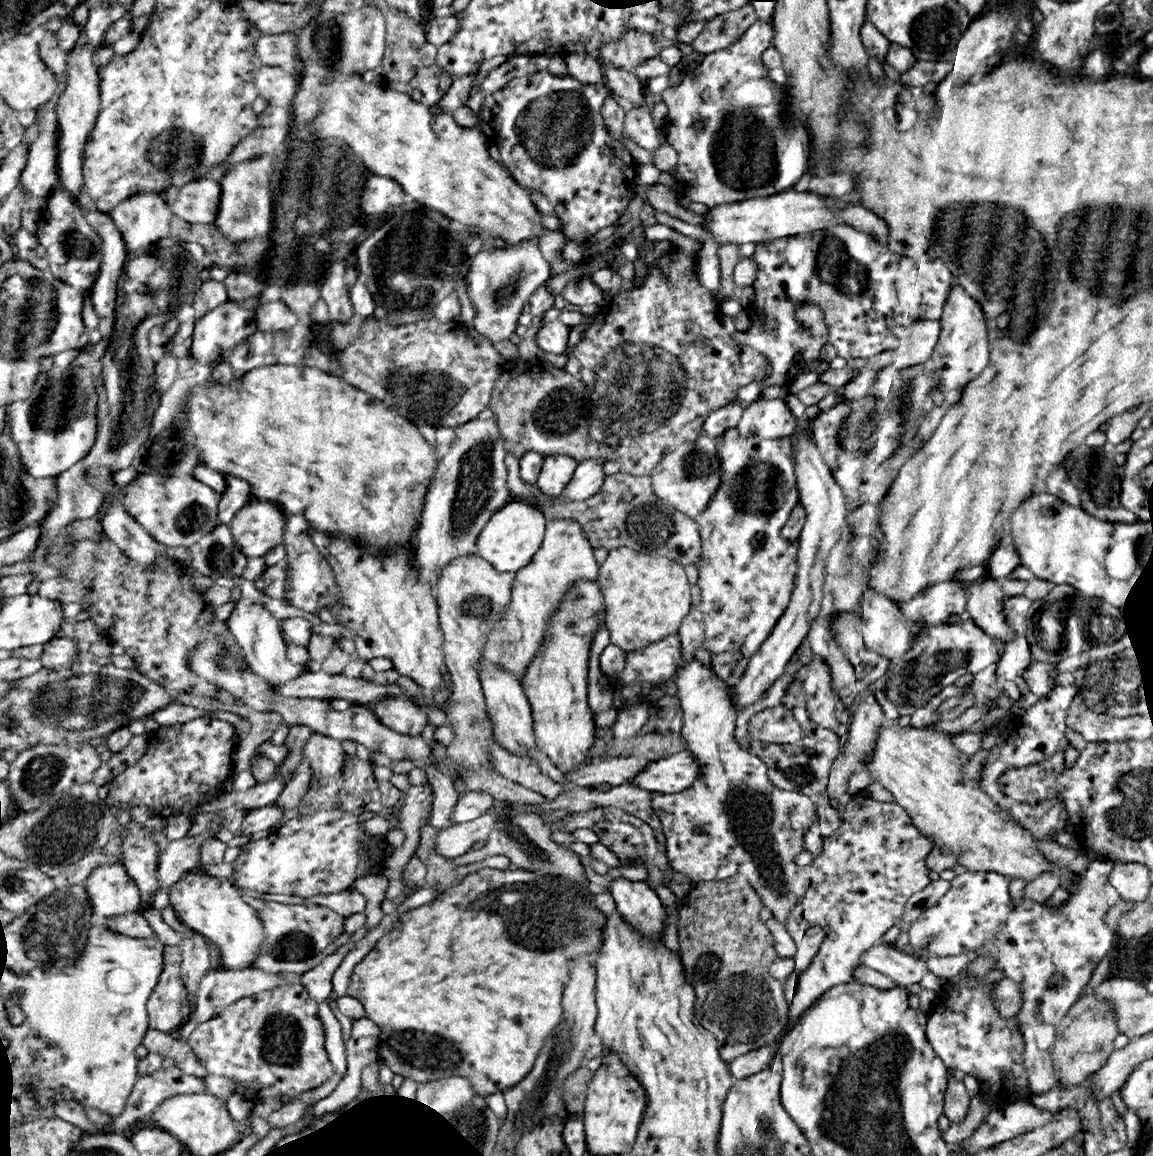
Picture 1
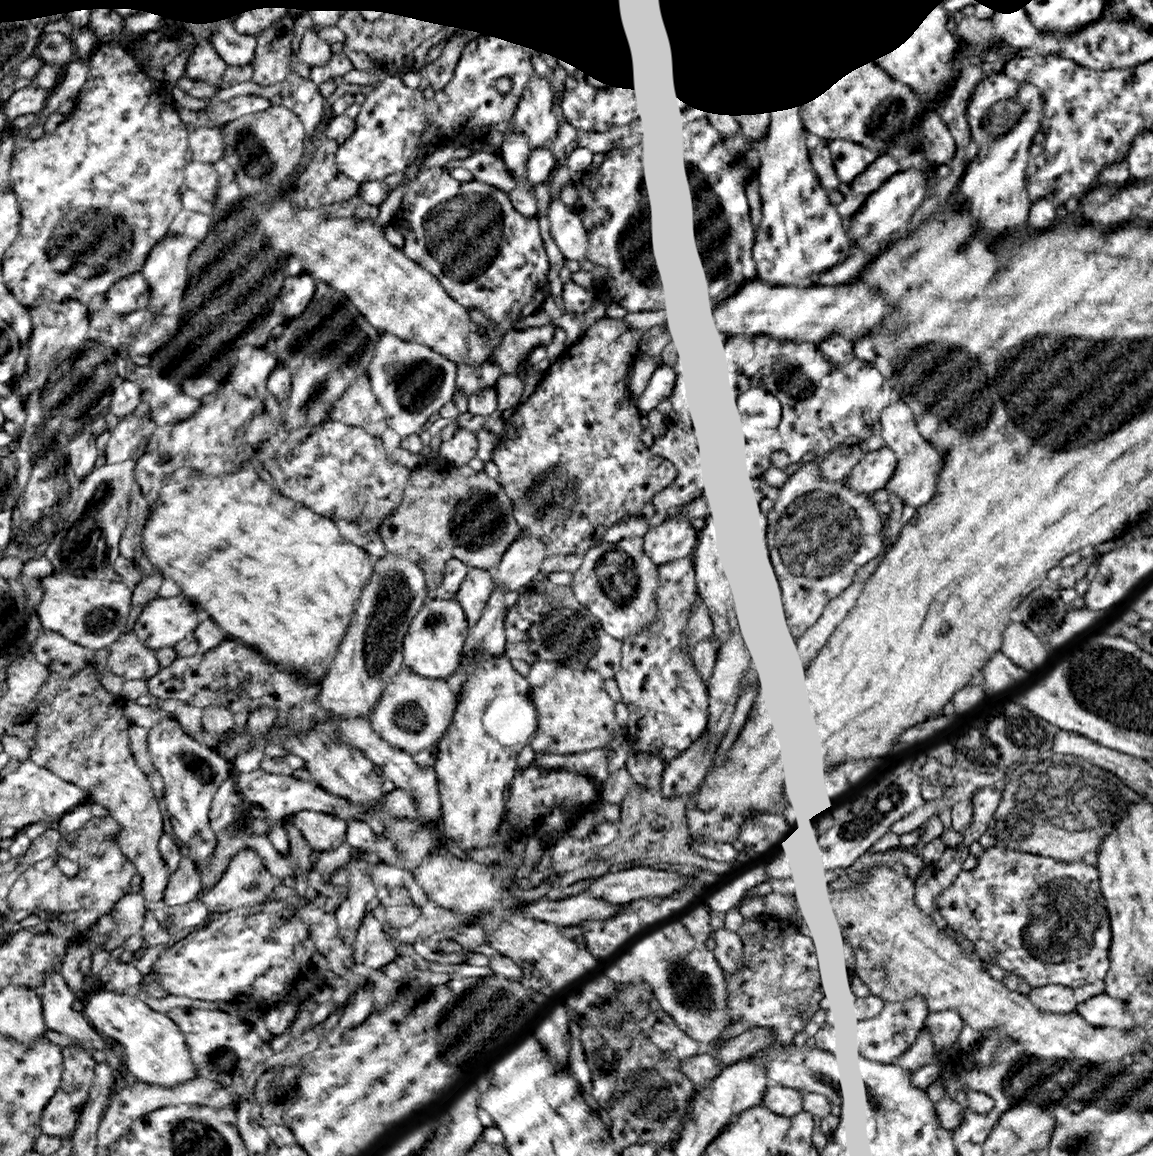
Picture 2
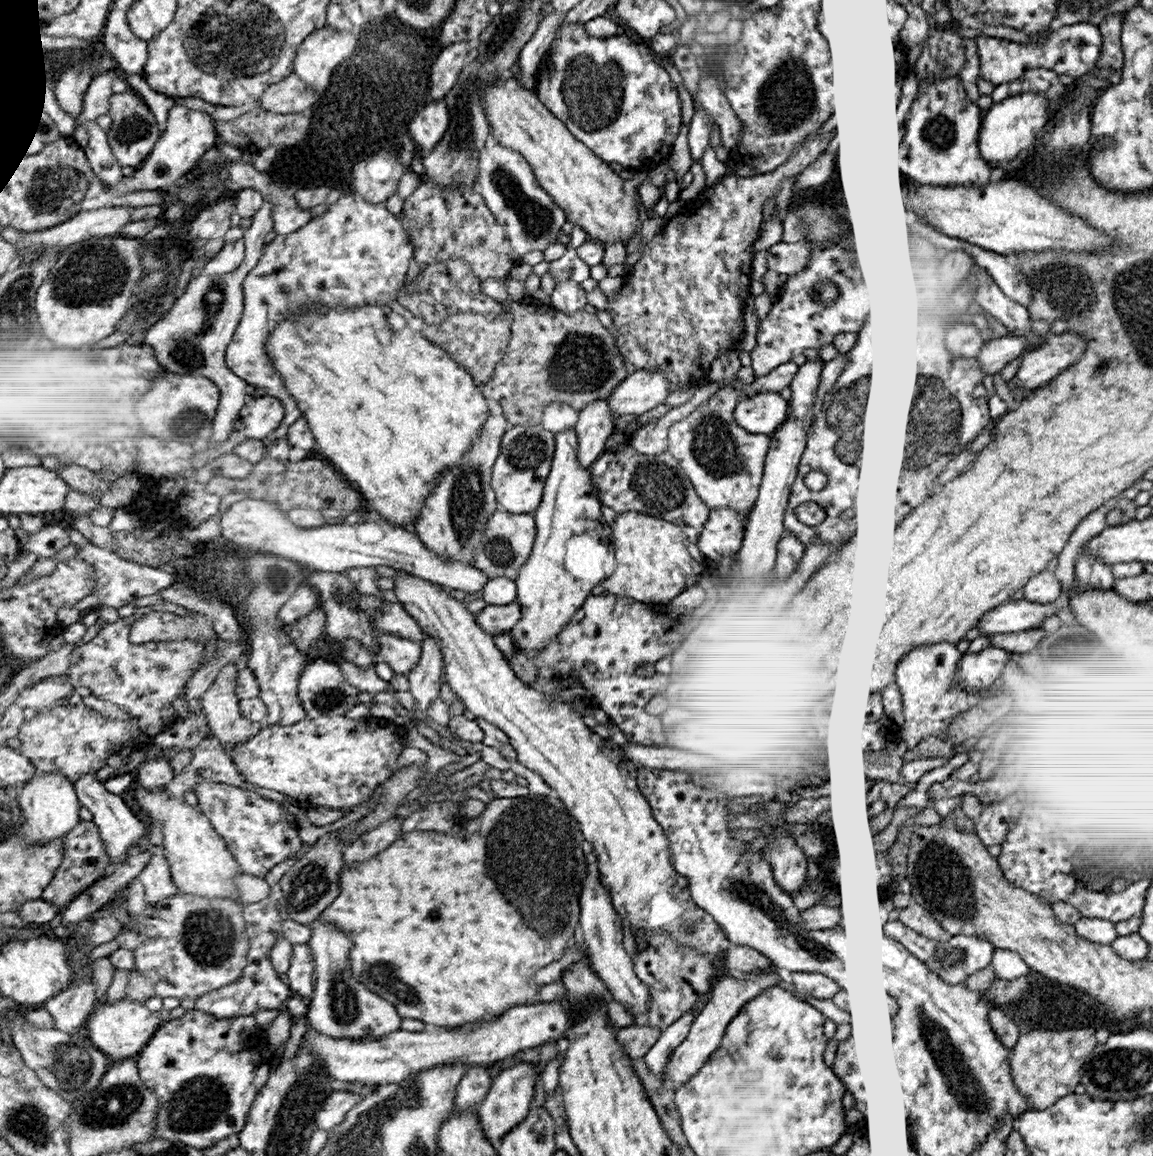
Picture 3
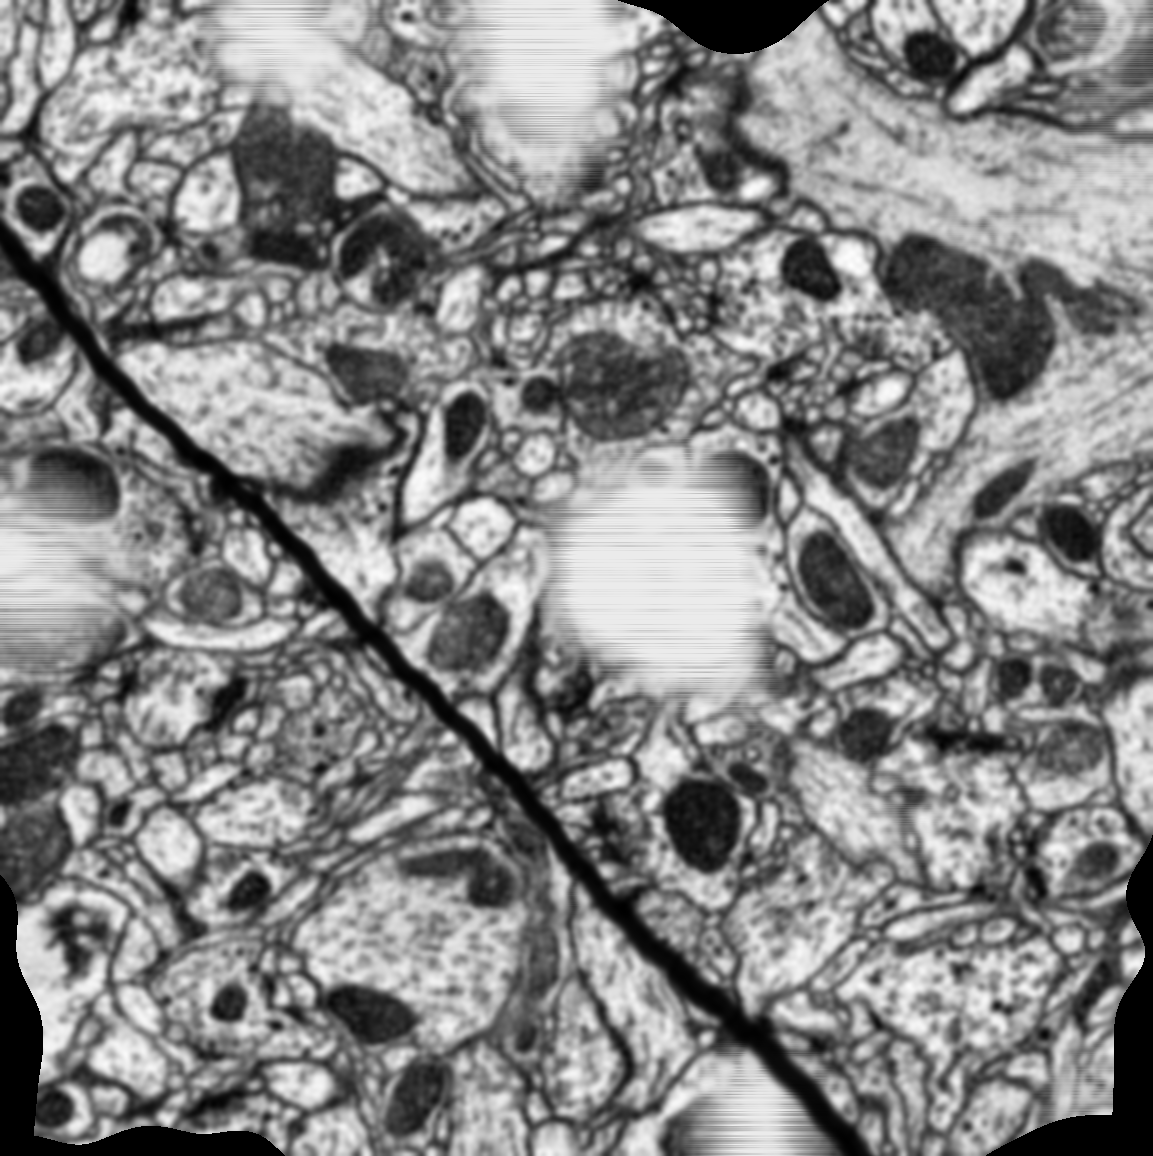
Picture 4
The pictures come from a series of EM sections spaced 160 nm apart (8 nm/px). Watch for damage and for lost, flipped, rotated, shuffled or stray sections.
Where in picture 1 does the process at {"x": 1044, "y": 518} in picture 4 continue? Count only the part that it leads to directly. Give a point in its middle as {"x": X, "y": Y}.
{"x": 1099, "y": 481}

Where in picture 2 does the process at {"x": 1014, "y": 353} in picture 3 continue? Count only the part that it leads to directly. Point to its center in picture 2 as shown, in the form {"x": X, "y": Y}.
{"x": 877, "y": 469}

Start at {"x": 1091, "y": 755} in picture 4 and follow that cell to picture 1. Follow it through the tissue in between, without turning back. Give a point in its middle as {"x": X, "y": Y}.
{"x": 1120, "y": 699}

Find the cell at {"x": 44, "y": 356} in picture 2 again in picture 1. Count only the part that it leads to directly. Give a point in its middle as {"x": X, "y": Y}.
{"x": 148, "y": 219}

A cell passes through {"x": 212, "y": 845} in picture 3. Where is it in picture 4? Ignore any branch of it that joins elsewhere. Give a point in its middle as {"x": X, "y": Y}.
{"x": 173, "y": 847}

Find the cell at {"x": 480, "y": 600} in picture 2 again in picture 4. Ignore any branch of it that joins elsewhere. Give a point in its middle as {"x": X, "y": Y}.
{"x": 536, "y": 456}

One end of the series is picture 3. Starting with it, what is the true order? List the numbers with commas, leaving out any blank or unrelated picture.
3, 2, 1, 4

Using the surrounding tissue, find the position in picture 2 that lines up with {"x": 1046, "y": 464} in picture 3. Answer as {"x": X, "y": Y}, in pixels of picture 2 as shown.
{"x": 954, "y": 565}

